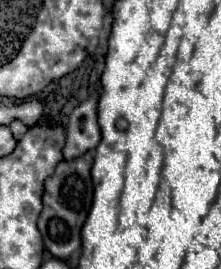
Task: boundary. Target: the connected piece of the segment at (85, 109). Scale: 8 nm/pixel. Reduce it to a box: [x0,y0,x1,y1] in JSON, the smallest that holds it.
[63,100,101,160]

